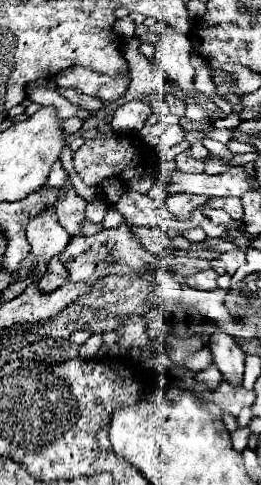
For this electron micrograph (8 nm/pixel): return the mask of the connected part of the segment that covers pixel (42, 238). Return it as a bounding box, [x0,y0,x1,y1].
[20,209,70,281]

